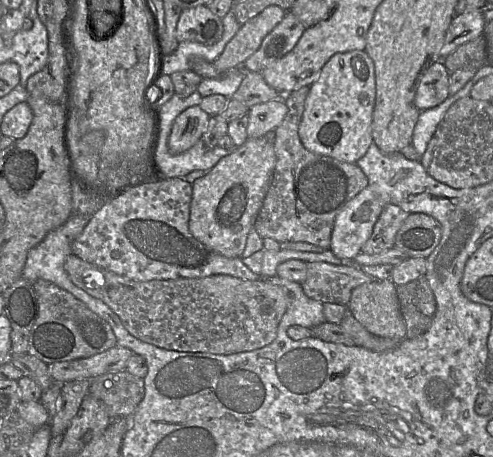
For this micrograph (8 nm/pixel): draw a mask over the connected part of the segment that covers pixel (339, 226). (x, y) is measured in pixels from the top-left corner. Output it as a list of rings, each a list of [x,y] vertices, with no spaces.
[[[368,186],[350,200],[335,218],[329,247],[333,254],[343,261],[353,261],[386,205]]]

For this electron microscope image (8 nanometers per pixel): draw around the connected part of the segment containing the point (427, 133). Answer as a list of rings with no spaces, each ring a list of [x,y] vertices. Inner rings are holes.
[[[450,95],[438,106],[420,112],[413,132],[412,145],[421,157],[426,151],[439,123],[454,102],[455,96]]]

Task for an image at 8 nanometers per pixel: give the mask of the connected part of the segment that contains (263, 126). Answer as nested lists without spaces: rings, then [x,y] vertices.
[[[283,95],[265,103],[255,104],[249,109],[248,139],[263,137],[274,131],[285,118],[288,107]]]

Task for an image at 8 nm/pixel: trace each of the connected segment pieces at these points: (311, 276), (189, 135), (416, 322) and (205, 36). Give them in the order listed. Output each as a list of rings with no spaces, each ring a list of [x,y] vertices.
[[[319,261],[307,263],[307,275],[300,285],[311,299],[348,305],[352,290],[372,280],[353,263],[333,265]]]
[[[200,106],[185,109],[175,119],[168,138],[168,148],[172,154],[180,154],[200,140],[205,133],[210,115]]]
[[[426,275],[397,286],[400,311],[406,325],[406,338],[425,333],[433,320],[437,305]]]
[[[208,5],[182,10],[177,23],[177,40],[199,42],[205,45],[217,43],[223,35],[222,19]]]

